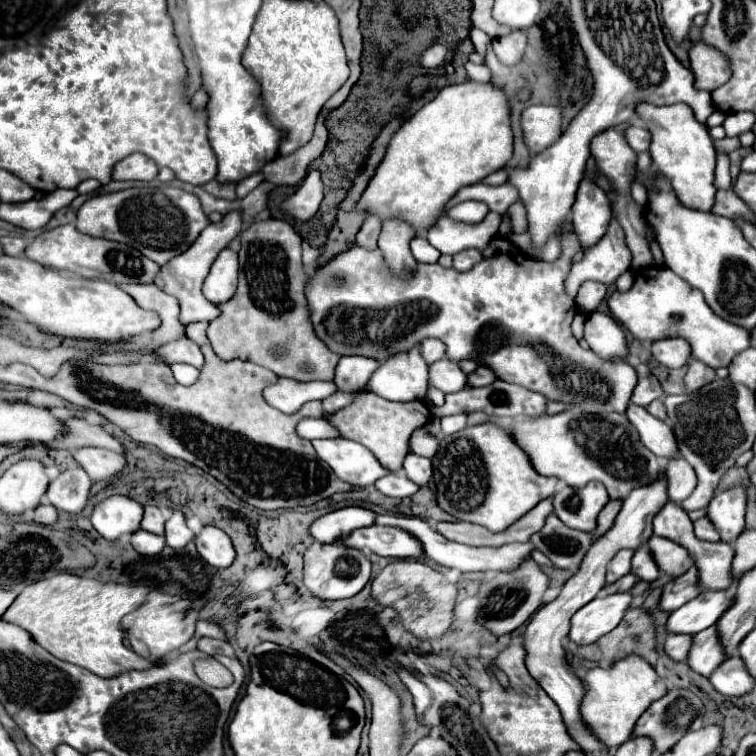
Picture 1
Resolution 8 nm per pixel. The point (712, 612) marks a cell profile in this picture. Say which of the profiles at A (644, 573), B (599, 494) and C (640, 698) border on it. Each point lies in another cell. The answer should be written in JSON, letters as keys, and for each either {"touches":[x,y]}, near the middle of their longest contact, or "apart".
{"A":"apart","B":"apart","C":"apart"}

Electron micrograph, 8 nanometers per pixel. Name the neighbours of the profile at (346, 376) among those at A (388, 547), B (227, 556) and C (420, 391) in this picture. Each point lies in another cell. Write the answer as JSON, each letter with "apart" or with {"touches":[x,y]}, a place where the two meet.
{"A":"apart","B":"apart","C":{"touches":[371,374]}}

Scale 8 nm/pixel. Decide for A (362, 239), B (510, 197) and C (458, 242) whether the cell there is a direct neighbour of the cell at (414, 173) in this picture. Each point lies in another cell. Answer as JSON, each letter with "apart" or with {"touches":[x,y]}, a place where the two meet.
{"A":{"touches":[377,216]},"B":{"touches":[457,193]},"C":{"touches":[434,225]}}

